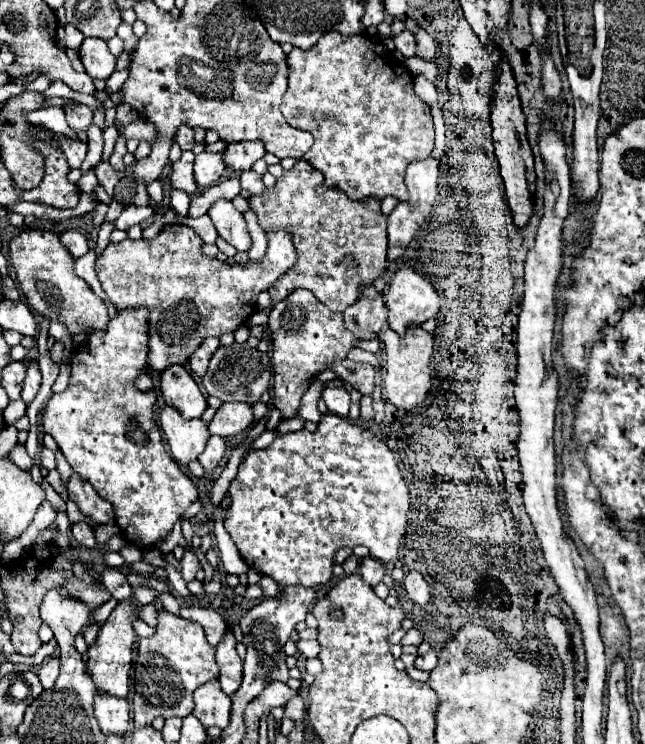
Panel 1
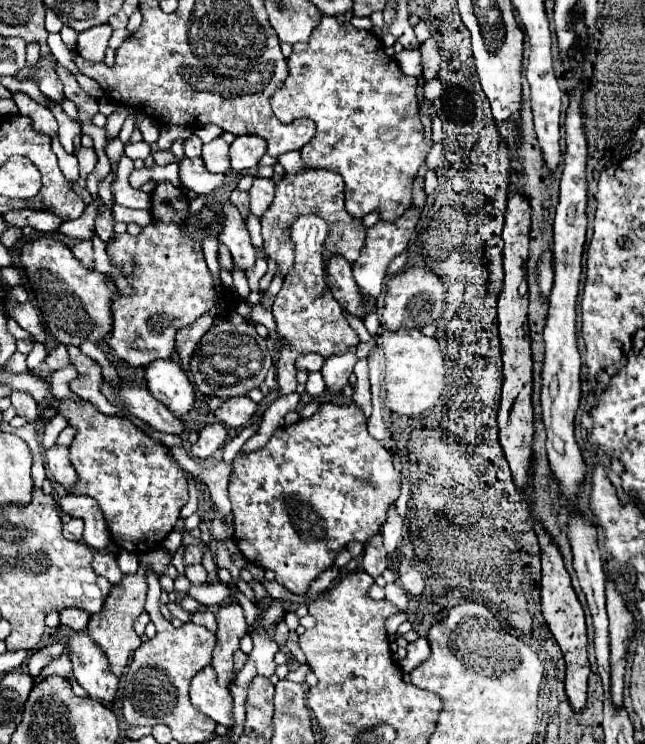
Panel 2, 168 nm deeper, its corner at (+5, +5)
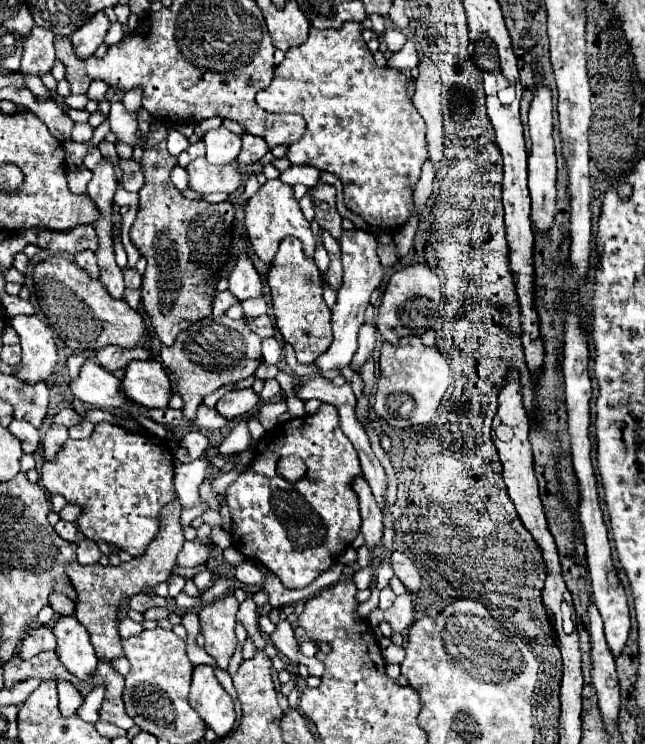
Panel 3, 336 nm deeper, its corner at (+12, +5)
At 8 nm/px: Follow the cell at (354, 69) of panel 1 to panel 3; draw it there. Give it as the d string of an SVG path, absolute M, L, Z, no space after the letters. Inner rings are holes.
M344 23L344 27L340 27L340 29L326 29L326 31L320 31L320 29L312 27L306 43L302 43L300 47L290 47L286 51L286 59L276 67L274 79L272 79L270 87L256 95L256 103L264 111L268 111L268 113L298 113L298 115L302 115L306 119L306 133L304 133L304 137L300 141L296 141L292 147L288 147L288 155L286 157L290 159L292 165L312 165L312 167L316 167L320 171L334 173L342 181L342 185L344 185L344 195L346 195L344 203L346 203L346 207L352 213L360 215L368 225L376 225L376 227L382 227L382 229L398 229L398 227L402 227L408 221L408 217L412 213L412 207L414 207L414 203L412 203L412 189L414 189L414 185L420 179L422 163L428 159L426 125L424 125L422 115L416 111L416 107L412 105L412 101L406 95L406 87L408 87L406 75L402 71L398 71L398 69L378 67L374 63L372 51L368 49L366 41L362 39L362 29L364 27L360 23Z

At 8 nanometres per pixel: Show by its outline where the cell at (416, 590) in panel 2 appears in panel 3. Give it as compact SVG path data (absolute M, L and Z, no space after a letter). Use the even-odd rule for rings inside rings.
M400 551L392 553L392 565L394 565L394 575L404 583L408 591L418 591L420 589L420 573L418 567Z

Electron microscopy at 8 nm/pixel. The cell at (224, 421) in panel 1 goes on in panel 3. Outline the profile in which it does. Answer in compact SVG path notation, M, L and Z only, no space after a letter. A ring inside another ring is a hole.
M242 389L242 391L230 391L226 393L218 405L216 411L226 417L226 419L236 419L236 417L244 417L246 413L252 413L256 409L256 405L260 403L258 395L252 389Z

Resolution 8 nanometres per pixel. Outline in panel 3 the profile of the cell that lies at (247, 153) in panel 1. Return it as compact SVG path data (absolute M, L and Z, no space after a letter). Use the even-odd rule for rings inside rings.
M244 133L242 135L242 149L240 149L240 155L236 157L236 163L238 163L238 167L250 167L250 165L258 163L266 153L268 153L268 145L262 137Z

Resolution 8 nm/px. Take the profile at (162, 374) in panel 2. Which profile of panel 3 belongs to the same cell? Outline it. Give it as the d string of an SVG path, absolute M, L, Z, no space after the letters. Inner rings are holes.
M156 359L132 361L122 379L122 391L148 409L168 409L172 399L172 381Z

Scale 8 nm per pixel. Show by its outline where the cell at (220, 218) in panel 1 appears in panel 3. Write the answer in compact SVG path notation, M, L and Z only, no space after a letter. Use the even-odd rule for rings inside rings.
M242 251L236 257L236 263L228 275L228 283L230 283L230 291L240 299L250 299L250 297L260 297L262 295L262 281L252 265L252 261L248 259L246 251Z

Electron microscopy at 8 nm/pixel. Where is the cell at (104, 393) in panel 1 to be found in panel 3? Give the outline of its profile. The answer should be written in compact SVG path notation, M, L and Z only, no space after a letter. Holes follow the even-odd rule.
M108 421L96 423L92 435L86 439L68 439L56 459L44 463L42 485L48 493L60 493L68 503L82 505L84 513L78 517L76 525L84 533L84 537L92 541L106 541L116 549L128 551L132 557L140 557L144 553L144 547L160 531L160 509L166 503L178 499L174 489L174 457L168 445L164 445L156 435L152 441L152 437L148 435L128 431Z

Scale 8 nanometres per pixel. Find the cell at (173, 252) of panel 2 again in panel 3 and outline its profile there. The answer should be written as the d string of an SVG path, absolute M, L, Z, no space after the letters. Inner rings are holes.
M106 345L106 347L96 351L98 363L108 371L120 371L134 359L144 361L144 359L150 359L150 357L152 357L152 351L150 351L150 347L144 347L144 345L136 345L132 349L124 349L124 347L118 347L118 345Z

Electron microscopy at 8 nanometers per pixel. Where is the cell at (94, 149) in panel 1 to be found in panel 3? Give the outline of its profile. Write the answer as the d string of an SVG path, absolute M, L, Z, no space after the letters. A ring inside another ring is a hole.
M28 75L28 77L26 77L26 85L28 85L28 89L30 89L30 91L32 91L36 97L50 99L50 91L48 91L48 87L42 83L42 79L40 79L40 77Z

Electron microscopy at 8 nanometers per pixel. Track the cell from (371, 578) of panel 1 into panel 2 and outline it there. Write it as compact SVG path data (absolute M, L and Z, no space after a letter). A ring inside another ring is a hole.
M377 533L371 539L367 539L363 549L363 569L377 579L387 569L387 551L383 547L383 535Z

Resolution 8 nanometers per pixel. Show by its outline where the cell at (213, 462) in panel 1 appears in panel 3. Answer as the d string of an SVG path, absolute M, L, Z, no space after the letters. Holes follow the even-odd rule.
M190 431L180 441L180 449L176 453L176 459L182 463L190 463L190 461L202 457L204 451L208 449L208 445L210 445L208 435L204 435L202 431Z

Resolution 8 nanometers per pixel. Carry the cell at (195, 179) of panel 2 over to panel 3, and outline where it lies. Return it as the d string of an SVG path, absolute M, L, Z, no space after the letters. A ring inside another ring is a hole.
M194 159L186 167L190 181L188 187L198 193L234 193L242 185L242 173L236 165L208 165L206 159Z

